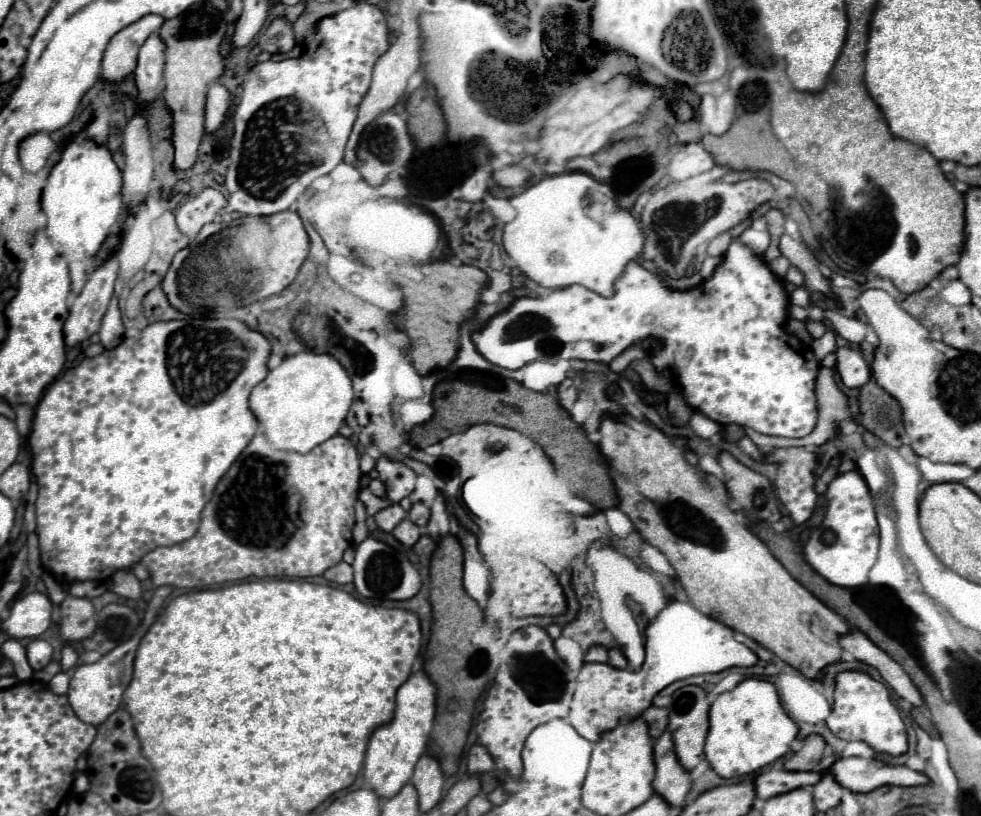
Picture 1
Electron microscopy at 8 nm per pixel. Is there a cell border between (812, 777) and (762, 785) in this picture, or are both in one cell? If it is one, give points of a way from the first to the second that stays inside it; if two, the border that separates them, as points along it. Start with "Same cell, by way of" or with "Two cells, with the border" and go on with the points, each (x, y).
Same cell, by way of (764, 778)

